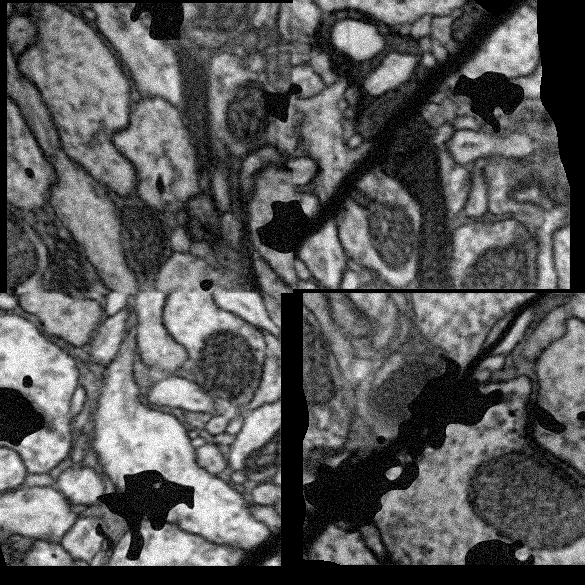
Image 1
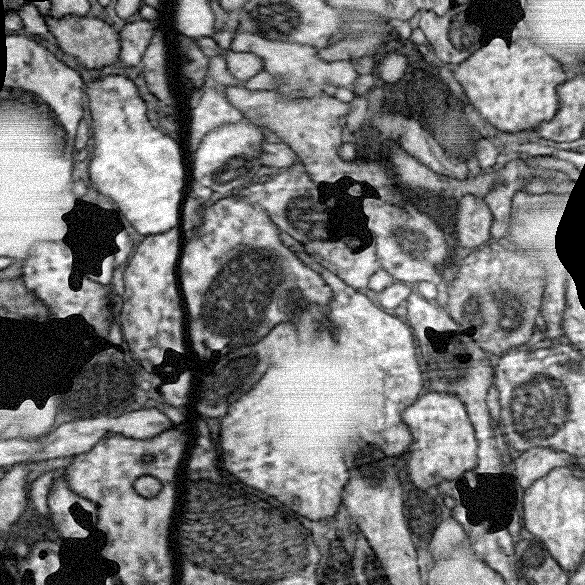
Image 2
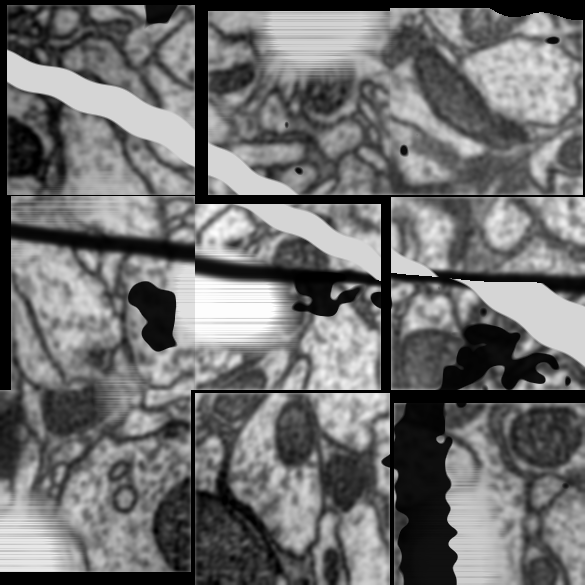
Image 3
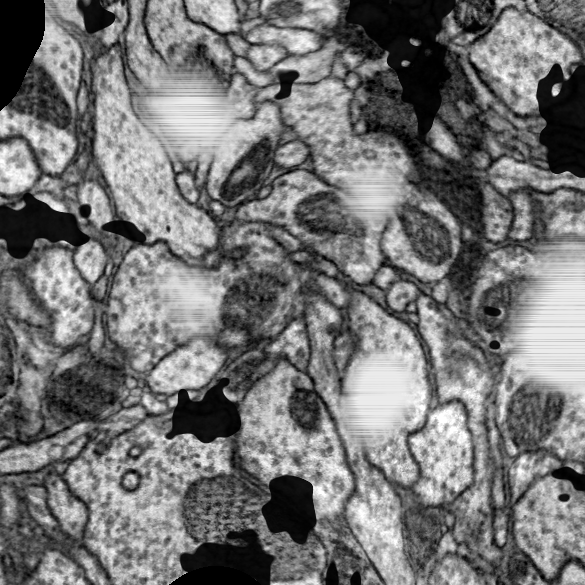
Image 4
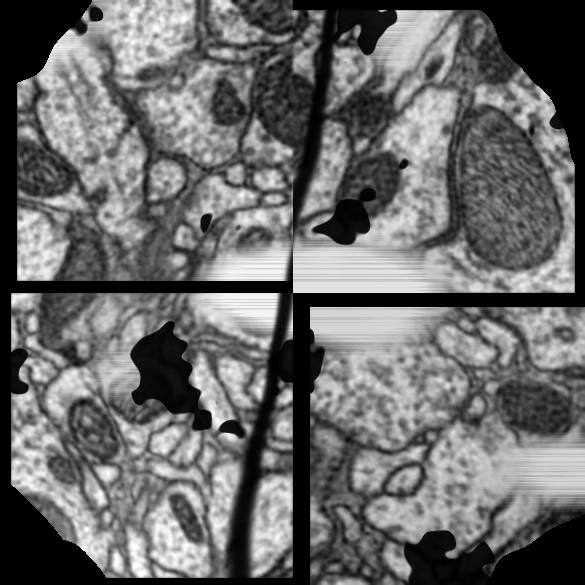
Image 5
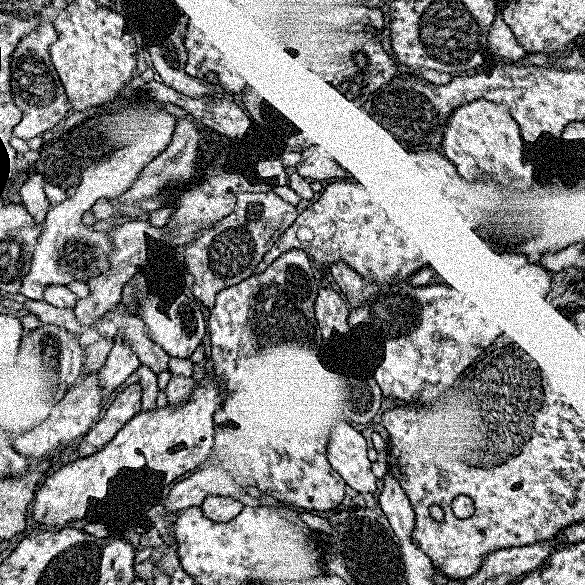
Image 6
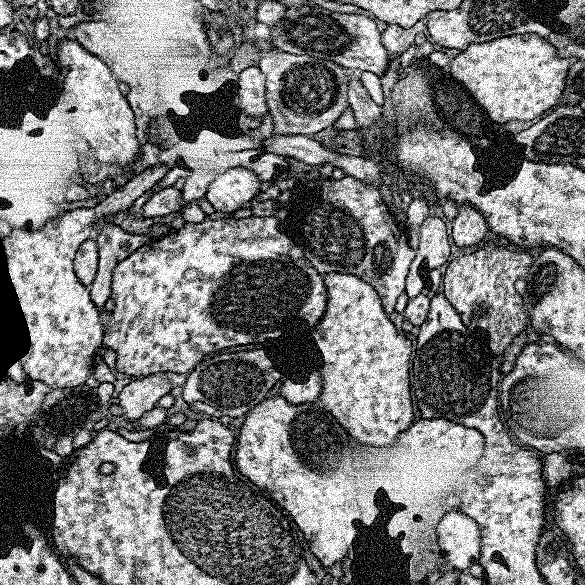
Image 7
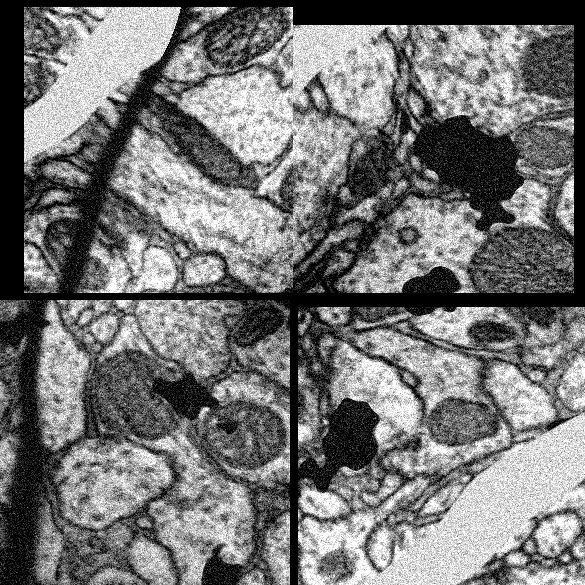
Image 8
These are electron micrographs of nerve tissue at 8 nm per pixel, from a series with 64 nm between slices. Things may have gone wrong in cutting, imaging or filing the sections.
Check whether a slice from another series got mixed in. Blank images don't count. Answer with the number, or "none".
none

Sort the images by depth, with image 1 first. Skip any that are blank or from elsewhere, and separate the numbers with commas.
1, 4, 2, 6, 3, 5, 7, 8

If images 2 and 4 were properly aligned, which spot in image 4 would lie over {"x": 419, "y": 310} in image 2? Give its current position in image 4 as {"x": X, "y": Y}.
{"x": 429, "y": 314}

